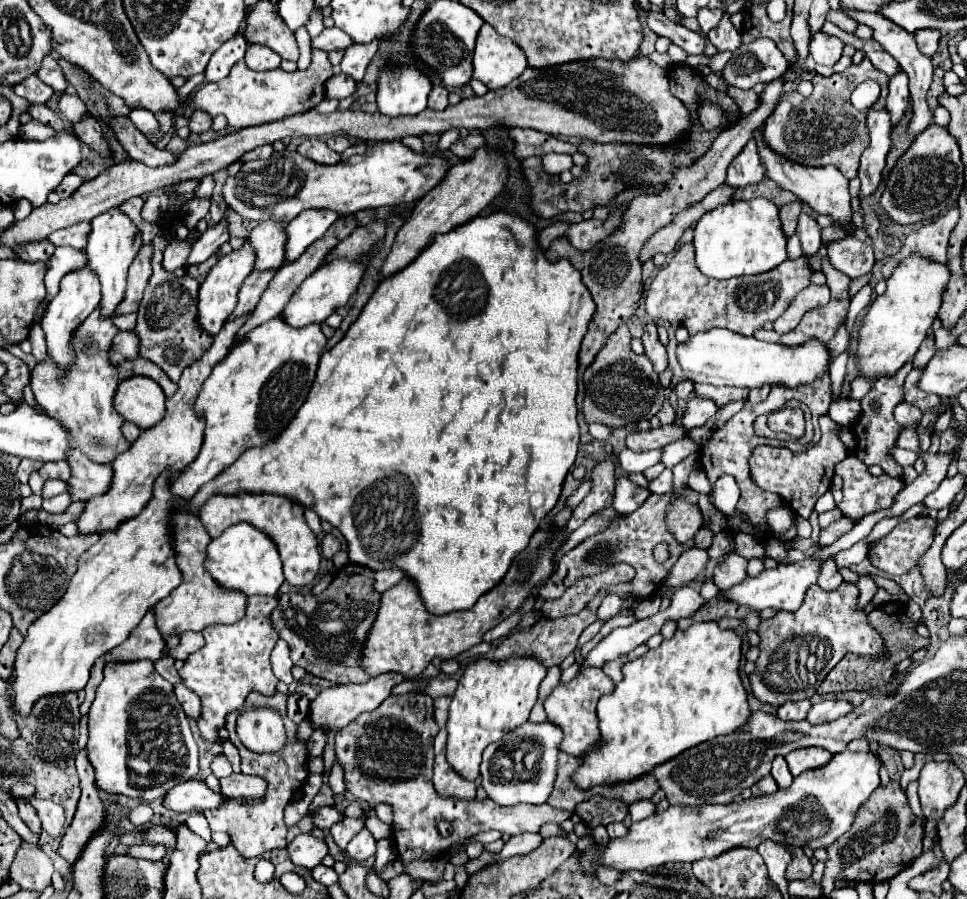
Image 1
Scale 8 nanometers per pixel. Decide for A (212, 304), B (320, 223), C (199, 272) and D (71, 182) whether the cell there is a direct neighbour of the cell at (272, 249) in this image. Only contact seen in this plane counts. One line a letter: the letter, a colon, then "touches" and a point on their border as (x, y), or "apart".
A: touches (255, 251)
B: touches (287, 240)
C: apart
D: apart

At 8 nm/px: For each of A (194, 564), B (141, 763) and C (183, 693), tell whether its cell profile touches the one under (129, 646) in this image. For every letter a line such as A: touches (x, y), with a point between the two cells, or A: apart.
A: touches (157, 624)
B: touches (130, 661)
C: apart

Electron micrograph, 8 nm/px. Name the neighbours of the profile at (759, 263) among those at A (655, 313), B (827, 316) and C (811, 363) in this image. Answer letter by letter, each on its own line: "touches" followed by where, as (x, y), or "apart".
A: touches (729, 277)
B: apart
C: apart

